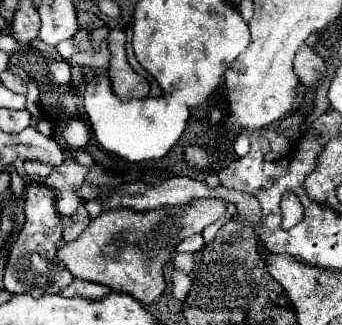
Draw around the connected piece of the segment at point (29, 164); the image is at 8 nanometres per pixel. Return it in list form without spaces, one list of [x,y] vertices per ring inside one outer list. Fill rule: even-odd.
[[[26,161],[24,162],[24,169],[28,177],[32,177],[32,179],[44,179],[46,175],[52,173],[53,167],[37,161]]]

